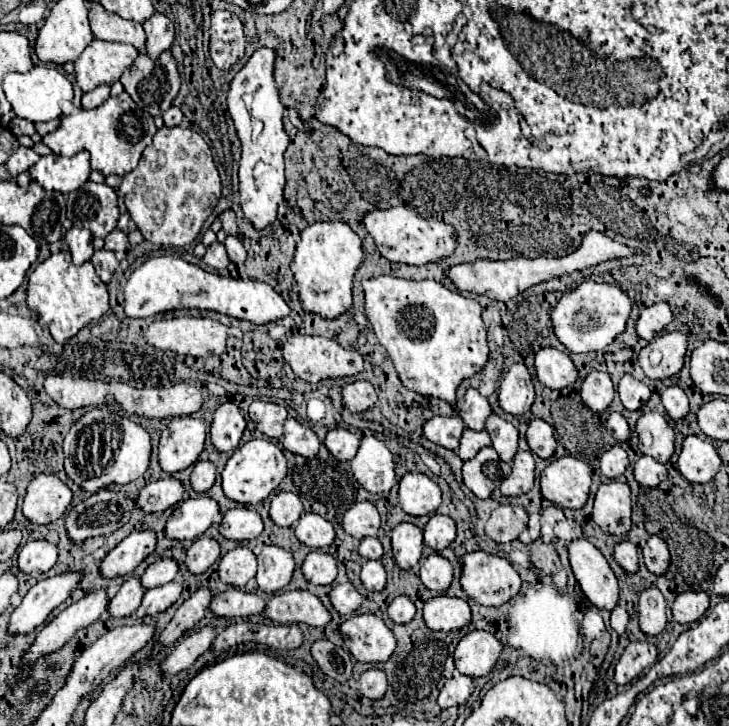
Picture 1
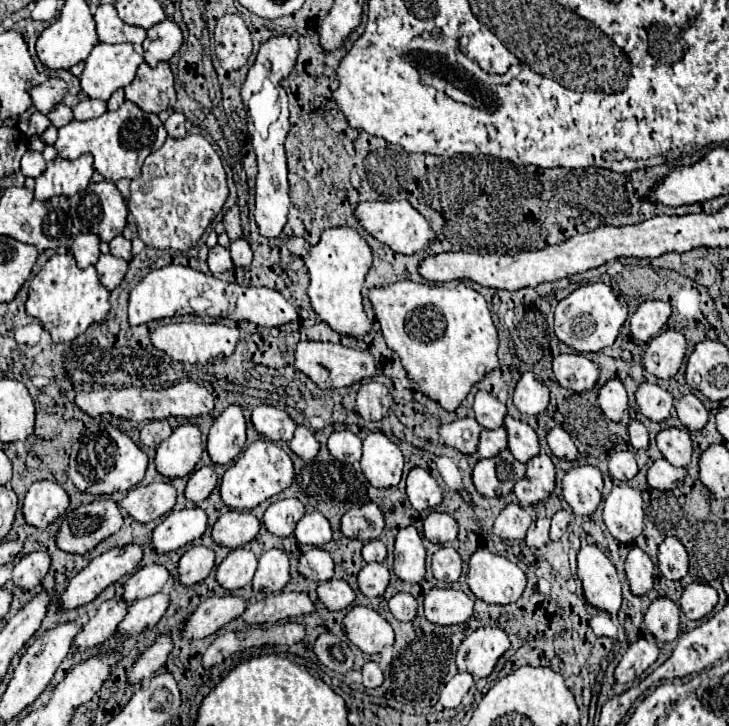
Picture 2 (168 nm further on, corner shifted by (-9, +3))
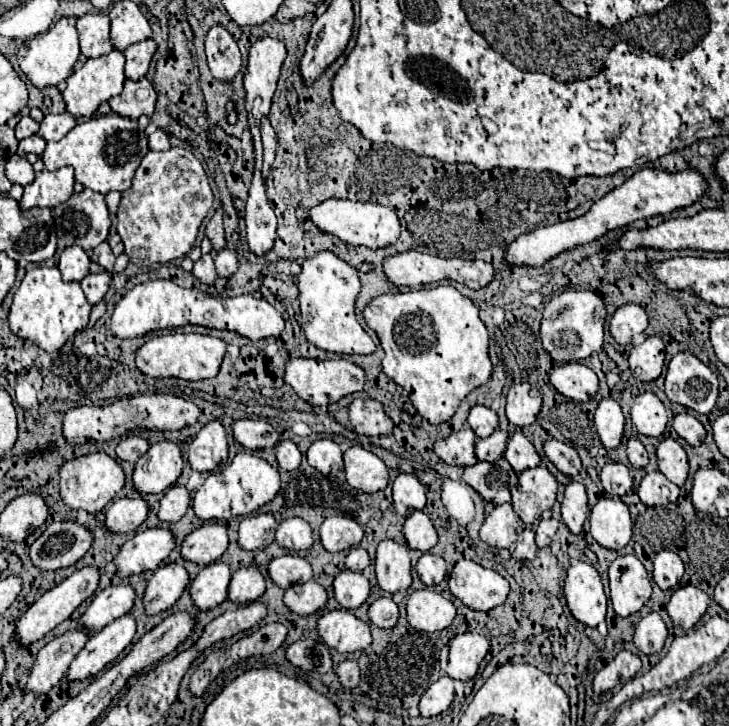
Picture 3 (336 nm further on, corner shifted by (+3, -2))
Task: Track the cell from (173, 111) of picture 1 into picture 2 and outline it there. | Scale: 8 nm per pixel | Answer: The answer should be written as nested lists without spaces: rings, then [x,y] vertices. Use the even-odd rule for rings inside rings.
[[[170,113],[170,117],[168,117],[168,121],[164,123],[164,127],[166,127],[166,131],[168,131],[170,137],[178,139],[178,137],[184,137],[184,135],[186,135],[184,123],[186,123],[186,117],[184,117],[182,113]]]

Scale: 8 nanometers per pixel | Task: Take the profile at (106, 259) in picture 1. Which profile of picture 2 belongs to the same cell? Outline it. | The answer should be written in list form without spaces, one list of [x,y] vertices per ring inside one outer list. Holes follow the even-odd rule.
[[[106,253],[106,255],[100,255],[100,259],[96,263],[96,271],[98,271],[100,281],[104,283],[104,287],[108,287],[112,291],[124,279],[124,275],[128,271],[128,261]]]

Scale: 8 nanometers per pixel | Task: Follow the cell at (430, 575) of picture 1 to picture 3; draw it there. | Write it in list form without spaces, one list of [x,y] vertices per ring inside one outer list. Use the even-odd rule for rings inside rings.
[[[424,552],[416,564],[416,572],[420,576],[420,580],[426,584],[426,586],[436,586],[444,580],[446,576],[446,564],[444,564],[444,558],[442,556],[436,556],[436,554],[430,554],[430,552]]]

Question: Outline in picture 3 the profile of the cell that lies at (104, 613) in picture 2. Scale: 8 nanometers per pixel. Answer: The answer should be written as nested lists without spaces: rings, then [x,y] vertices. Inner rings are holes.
[[[70,630],[54,640],[50,640],[36,656],[34,666],[30,668],[30,678],[24,688],[26,694],[44,694],[54,688],[68,670],[68,664],[76,658],[80,648],[88,642],[84,632]]]

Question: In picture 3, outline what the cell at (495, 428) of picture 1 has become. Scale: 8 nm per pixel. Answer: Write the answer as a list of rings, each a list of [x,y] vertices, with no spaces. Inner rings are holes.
[[[522,432],[512,434],[512,440],[508,440],[508,448],[504,452],[504,458],[510,462],[510,466],[516,472],[536,468],[542,462],[536,448],[530,444],[530,440]]]

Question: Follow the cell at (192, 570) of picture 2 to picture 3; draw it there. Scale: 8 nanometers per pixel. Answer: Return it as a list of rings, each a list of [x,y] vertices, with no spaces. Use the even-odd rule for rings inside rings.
[[[166,564],[156,568],[144,590],[142,598],[144,612],[152,616],[172,608],[182,596],[186,584],[188,584],[188,572],[182,566]]]

